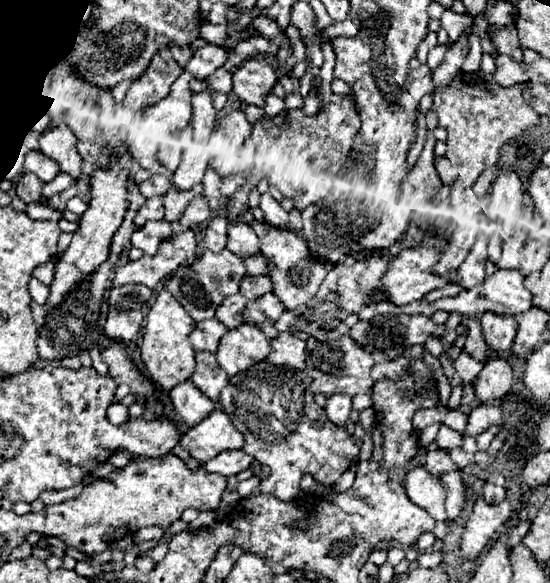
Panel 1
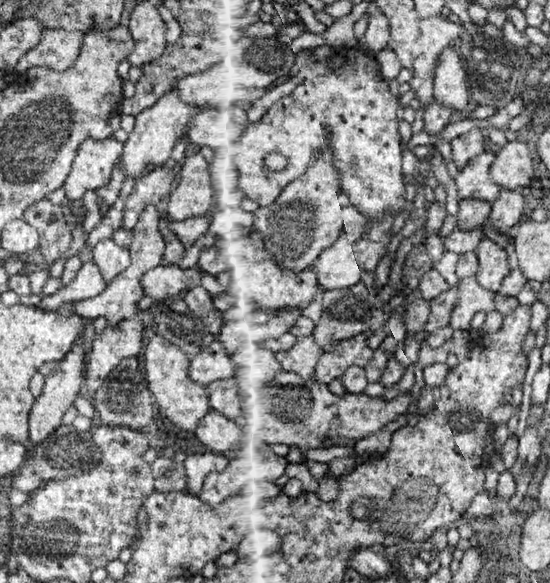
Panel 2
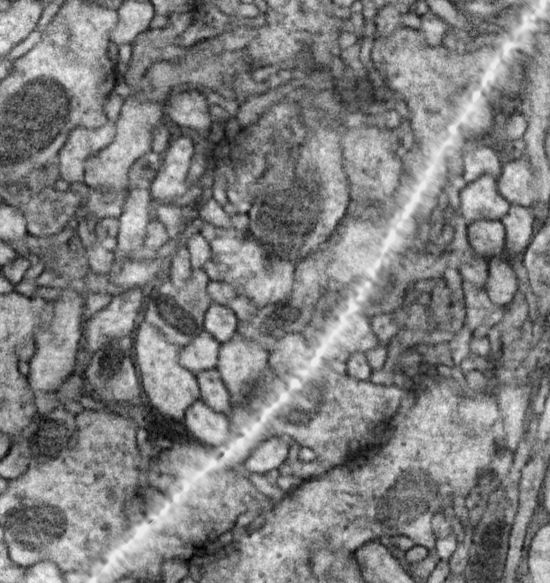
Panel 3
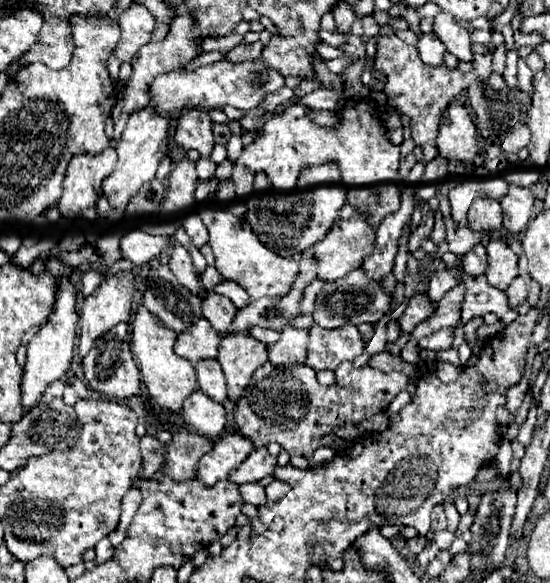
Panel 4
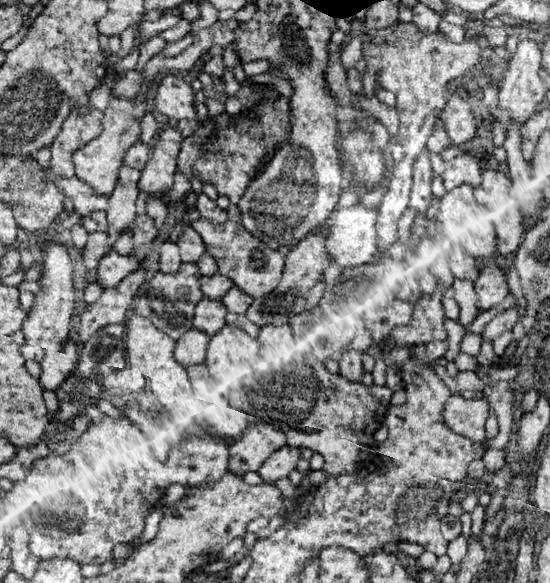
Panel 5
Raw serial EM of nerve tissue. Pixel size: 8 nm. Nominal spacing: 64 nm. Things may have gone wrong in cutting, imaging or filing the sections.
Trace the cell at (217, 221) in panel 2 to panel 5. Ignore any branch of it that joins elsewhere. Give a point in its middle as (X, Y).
(208, 209)

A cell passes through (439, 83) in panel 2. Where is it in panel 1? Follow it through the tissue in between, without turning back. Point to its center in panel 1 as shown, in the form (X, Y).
(507, 194)

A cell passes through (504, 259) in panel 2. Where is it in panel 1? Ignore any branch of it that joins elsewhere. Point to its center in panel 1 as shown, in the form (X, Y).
(494, 382)

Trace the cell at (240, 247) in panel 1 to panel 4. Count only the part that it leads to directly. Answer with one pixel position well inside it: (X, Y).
(196, 229)

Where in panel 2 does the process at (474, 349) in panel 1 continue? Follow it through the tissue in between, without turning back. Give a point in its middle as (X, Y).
(468, 266)

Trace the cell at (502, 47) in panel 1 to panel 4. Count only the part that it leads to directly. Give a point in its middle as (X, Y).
(456, 39)

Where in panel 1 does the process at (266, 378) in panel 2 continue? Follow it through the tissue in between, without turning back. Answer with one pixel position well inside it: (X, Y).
(245, 347)

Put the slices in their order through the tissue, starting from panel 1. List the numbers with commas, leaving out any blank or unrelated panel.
1, 5, 3, 4, 2

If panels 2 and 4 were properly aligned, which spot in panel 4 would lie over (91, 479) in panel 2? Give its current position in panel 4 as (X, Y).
(79, 457)

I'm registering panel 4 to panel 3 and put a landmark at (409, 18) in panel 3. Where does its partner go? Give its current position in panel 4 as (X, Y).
(410, 35)

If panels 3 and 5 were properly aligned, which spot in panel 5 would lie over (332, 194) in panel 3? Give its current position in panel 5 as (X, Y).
(322, 187)

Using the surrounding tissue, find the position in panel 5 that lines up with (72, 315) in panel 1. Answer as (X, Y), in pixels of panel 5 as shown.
(75, 379)

